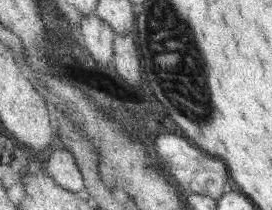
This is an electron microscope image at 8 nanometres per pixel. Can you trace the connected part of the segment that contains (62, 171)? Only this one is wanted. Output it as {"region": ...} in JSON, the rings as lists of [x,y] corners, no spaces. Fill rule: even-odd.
{"region":[[[61,146],[61,152],[55,152],[49,158],[47,170],[49,170],[49,176],[53,180],[57,180],[57,184],[61,184],[65,190],[71,190],[71,192],[87,190],[85,176],[83,176],[83,172],[77,164],[77,158],[71,150],[65,152],[65,148]]]}

